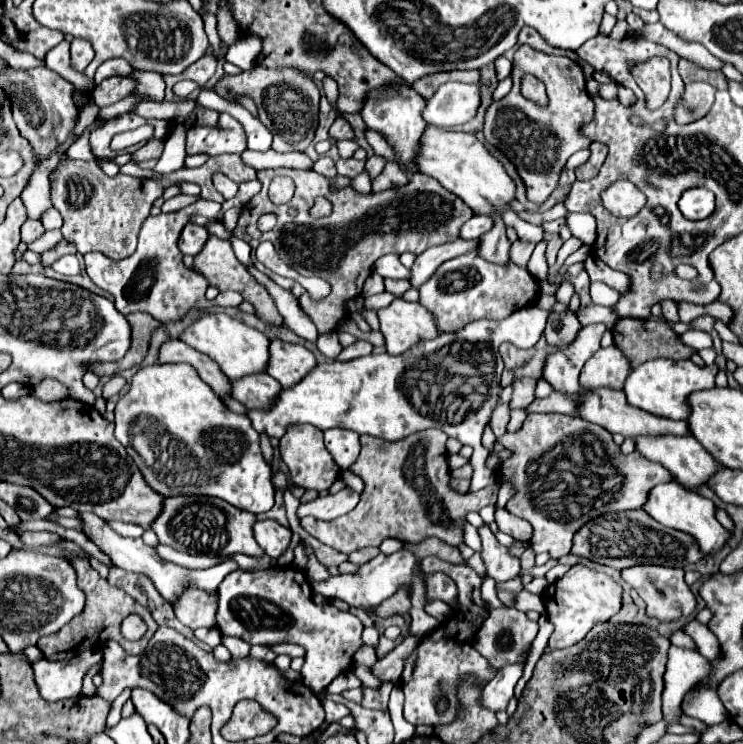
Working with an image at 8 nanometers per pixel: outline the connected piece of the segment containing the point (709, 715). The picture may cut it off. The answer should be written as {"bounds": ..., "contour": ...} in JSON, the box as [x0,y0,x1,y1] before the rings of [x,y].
{"bounds":[683,689,727,727],"contour":[[[695,689],[689,693],[691,701],[687,701],[683,705],[683,713],[689,717],[695,717],[699,721],[703,721],[707,727],[713,727],[721,721],[727,719],[727,711],[723,709],[723,703],[717,697],[715,689]]]}

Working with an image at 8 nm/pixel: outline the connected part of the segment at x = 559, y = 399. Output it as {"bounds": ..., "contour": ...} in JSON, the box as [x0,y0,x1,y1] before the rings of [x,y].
{"bounds":[527,393,577,415],"contour":[[[551,393],[545,399],[535,399],[529,403],[527,413],[545,413],[545,411],[555,411],[555,413],[567,413],[567,415],[577,415],[577,399],[563,395],[563,393]]]}

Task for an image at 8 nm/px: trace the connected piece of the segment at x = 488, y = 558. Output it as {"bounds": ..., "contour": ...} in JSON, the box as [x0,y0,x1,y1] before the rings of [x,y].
{"bounds":[479,525,519,583],"contour":[[[481,525],[479,527],[479,537],[481,537],[481,559],[485,563],[487,575],[493,577],[497,583],[503,581],[511,581],[519,577],[519,559],[511,557],[507,547],[501,545],[495,535],[491,533],[489,525]]]}

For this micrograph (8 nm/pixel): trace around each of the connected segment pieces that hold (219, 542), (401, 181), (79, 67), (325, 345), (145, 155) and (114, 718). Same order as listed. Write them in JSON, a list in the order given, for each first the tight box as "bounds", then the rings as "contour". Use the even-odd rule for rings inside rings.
[{"bounds":[151,495,263,557],"contour":[[[177,495],[163,499],[163,509],[159,517],[151,523],[151,529],[157,533],[159,543],[191,555],[215,557],[215,555],[243,553],[261,557],[263,549],[253,539],[255,521],[257,517],[253,513],[235,509],[233,505],[227,505],[223,499]]]},{"bounds":[373,163,409,193],"contour":[[[387,163],[383,173],[375,179],[373,191],[379,193],[383,189],[393,189],[393,187],[399,187],[399,185],[407,185],[407,181],[409,181],[407,173],[403,173],[395,163]]]},{"bounds":[71,39,93,71],"contour":[[[73,39],[71,43],[71,67],[75,71],[85,71],[87,65],[93,61],[93,49],[85,39]]]},{"bounds":[317,333,341,359],"contour":[[[325,333],[325,335],[319,335],[317,339],[317,349],[327,357],[327,359],[335,359],[339,353],[341,353],[341,345],[337,341],[337,333]]]},{"bounds":[135,139,165,163],"contour":[[[149,139],[145,147],[141,147],[139,151],[135,151],[135,163],[141,163],[145,159],[159,159],[163,153],[163,145],[165,141],[153,141]]]},{"bounds":[107,691,131,725],"contour":[[[123,691],[111,705],[111,711],[109,711],[109,717],[107,717],[107,725],[117,725],[119,719],[121,719],[121,707],[125,705],[125,701],[131,697],[131,691]]]}]

